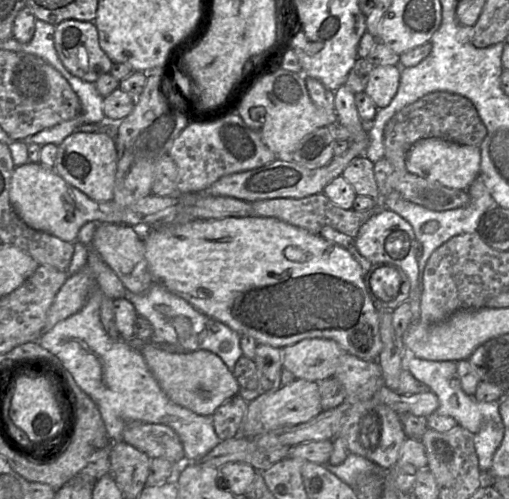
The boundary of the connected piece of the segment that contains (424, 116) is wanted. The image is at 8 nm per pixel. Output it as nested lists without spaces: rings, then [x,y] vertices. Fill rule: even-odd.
[[[447,91],[428,93],[399,110],[384,127],[385,158],[395,170],[407,171],[405,161],[412,145],[423,138],[437,137],[461,145],[479,147],[487,134],[474,104],[458,94]]]

